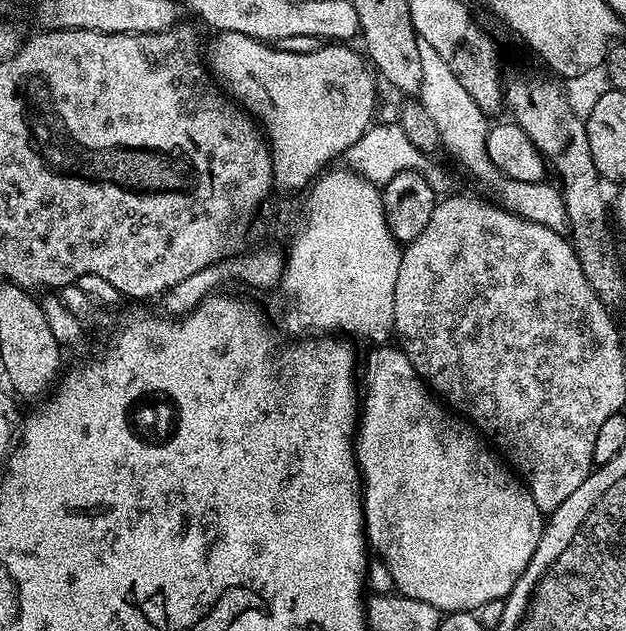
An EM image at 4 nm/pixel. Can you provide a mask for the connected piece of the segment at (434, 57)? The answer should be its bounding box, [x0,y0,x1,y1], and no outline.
[418,41,568,232]

